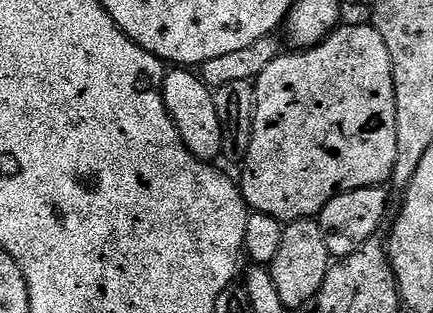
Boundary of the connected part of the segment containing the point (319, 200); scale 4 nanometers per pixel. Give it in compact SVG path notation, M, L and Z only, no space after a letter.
M369 23L366 24L350 24L339 26L326 37L322 43L316 45L314 48L307 48L305 50L290 50L285 54L279 54L269 66L259 74L256 83L254 84L254 93L258 99L258 105L254 111L254 129L252 130L252 146L248 146L248 154L244 163L241 165L242 180L240 176L240 187L242 189L242 196L246 199L247 205L255 212L263 212L272 218L289 222L291 220L308 220L317 217L319 212L324 210L324 206L328 206L328 202L332 202L332 198L336 198L336 194L347 192L348 190L356 190L357 188L377 188L385 185L387 181L394 175L394 163L396 162L396 94L394 93L394 83L392 82L392 58L388 58L388 46L384 46L384 38L380 38L380 34Z

